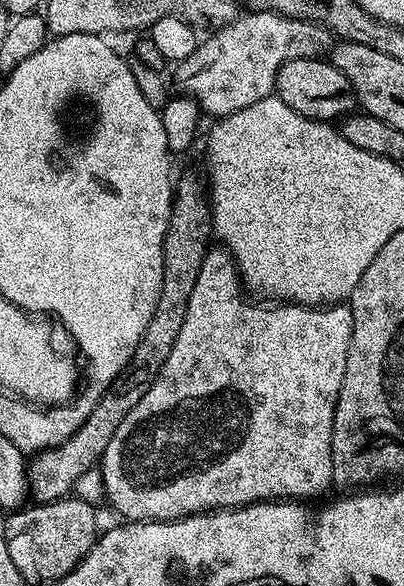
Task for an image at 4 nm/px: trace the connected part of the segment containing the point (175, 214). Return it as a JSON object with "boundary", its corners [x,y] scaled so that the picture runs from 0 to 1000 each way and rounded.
{"boundary":[[[460,295],[450,304],[438,304],[421,379],[406,408],[406,476],[396,483],[396,510],[386,510],[386,531],[376,531],[376,546],[356,563],[317,626],[292,638],[267,667],[257,667],[248,688],[238,691],[238,701],[228,701],[208,729],[198,729],[198,735],[188,735],[188,742],[178,742],[178,749],[156,759],[87,773],[72,782],[69,841],[87,857],[151,855],[153,850],[176,846],[198,811],[250,788],[267,754],[277,751],[277,742],[287,742],[287,729],[307,722],[317,701],[327,701],[327,695],[337,695],[337,688],[366,674],[366,660],[376,660],[386,640],[396,640],[396,626],[406,626],[426,590],[446,573],[455,538],[465,538],[465,510],[475,510],[475,490],[485,490],[495,456],[522,423],[527,396],[512,311],[502,304],[498,309],[480,295]]]}

